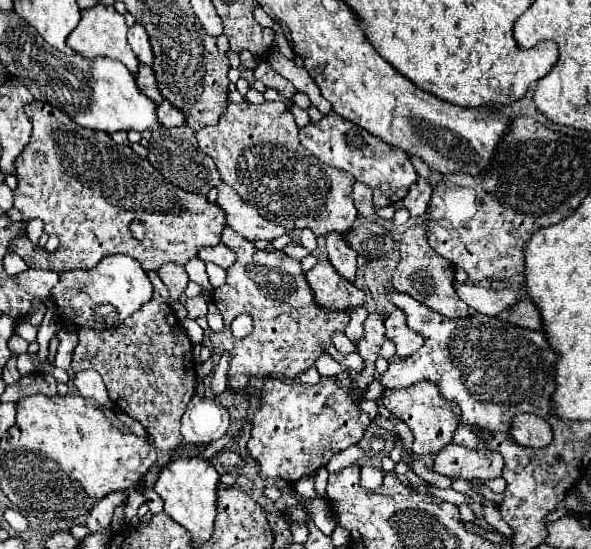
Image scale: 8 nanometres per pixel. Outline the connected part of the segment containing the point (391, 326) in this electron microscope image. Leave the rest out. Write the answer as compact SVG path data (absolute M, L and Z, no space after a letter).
M394 309L390 317L384 321L386 335L396 343L396 353L406 359L408 355L416 353L422 347L422 339L418 331L412 331L408 323L404 323L404 311Z

